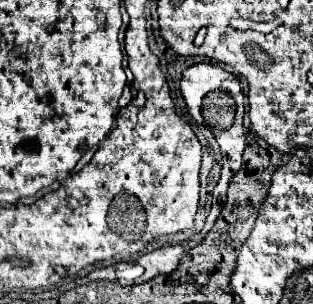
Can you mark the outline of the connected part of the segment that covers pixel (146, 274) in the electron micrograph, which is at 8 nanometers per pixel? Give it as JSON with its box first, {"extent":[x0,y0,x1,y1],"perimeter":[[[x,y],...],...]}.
{"extent":[137,241,190,284],"perimeter":[[[184,241],[184,243],[176,243],[176,245],[162,245],[162,247],[156,247],[154,251],[146,253],[146,255],[142,255],[137,260],[142,265],[140,284],[154,279],[156,275],[172,273],[176,269],[182,253],[188,251],[188,247],[190,247],[190,243]]]}

